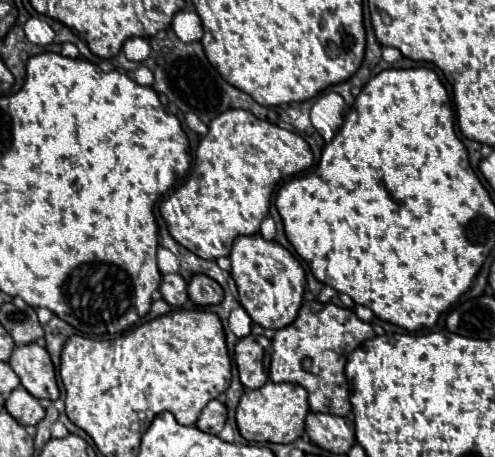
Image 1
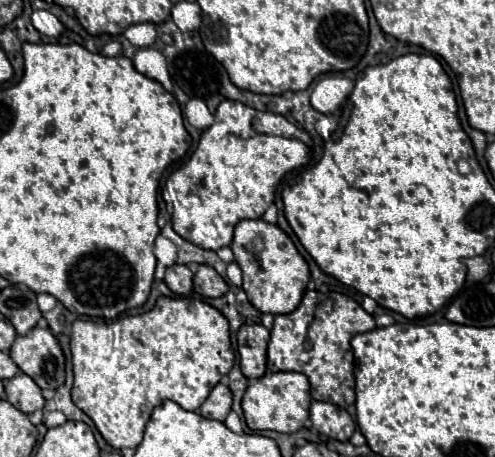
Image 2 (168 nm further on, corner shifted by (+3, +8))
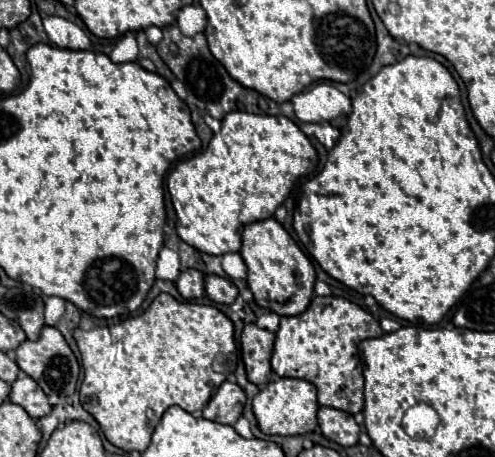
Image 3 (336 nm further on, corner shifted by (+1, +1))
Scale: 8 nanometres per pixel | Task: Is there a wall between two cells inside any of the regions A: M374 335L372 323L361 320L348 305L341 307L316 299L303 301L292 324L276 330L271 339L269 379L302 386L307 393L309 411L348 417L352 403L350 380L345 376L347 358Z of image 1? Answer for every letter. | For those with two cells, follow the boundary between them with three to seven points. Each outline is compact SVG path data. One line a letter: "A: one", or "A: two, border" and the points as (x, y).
A: one

